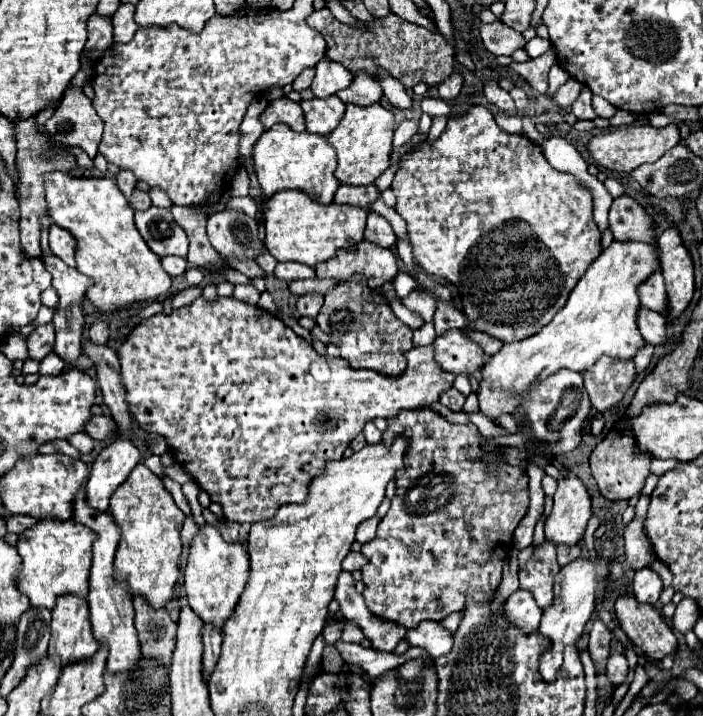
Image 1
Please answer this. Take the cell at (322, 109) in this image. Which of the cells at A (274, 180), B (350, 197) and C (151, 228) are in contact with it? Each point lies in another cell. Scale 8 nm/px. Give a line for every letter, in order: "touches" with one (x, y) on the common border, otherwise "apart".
A: touches (316, 133)
B: apart
C: apart

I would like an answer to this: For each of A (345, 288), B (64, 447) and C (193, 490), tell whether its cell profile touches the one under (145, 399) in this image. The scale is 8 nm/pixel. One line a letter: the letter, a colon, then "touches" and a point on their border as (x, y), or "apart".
A: touches (377, 369)
B: apart
C: touches (197, 482)

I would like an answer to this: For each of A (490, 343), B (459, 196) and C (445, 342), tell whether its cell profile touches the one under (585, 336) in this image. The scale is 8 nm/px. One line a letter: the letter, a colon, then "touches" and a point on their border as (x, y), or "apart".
A: touches (497, 351)
B: touches (561, 307)
C: touches (484, 364)

